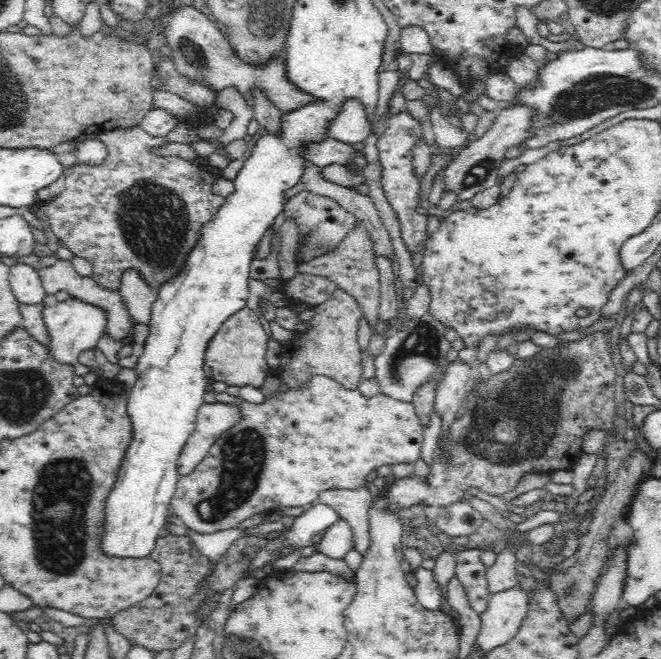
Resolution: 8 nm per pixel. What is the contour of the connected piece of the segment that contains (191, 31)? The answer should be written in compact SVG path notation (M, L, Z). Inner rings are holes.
M194 6L175 7L170 14L163 16L161 26L165 30L166 40L169 44L167 54L171 57L175 72L191 82L216 91L234 88L242 94L242 98L246 100L248 106L253 103L252 94L258 92L251 88L255 86L258 88L262 85L266 89L268 103L275 106L284 115L300 107L312 106L317 102L314 93L310 93L290 81L282 56L266 58L260 64L240 59L218 22L213 21L212 17L204 15Z

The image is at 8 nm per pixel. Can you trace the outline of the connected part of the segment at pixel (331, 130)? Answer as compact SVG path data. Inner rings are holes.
M346 98L325 124L325 136L343 143L364 142L370 133L371 122L359 98Z

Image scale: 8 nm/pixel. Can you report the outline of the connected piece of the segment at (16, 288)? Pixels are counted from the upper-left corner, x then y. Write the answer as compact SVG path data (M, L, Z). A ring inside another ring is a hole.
M27 264L8 266L8 287L16 301L26 305L39 305L48 295L40 285L36 270Z

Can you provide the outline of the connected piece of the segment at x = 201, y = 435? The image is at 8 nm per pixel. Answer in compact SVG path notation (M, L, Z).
M234 402L200 403L194 415L194 430L185 438L175 462L177 473L188 474L207 453L207 448L240 418L242 411Z

